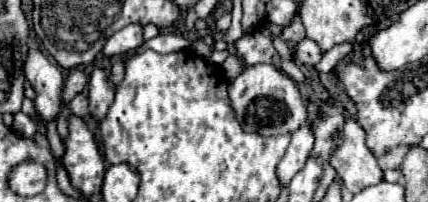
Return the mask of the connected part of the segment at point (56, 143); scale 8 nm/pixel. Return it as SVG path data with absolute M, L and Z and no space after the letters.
M52 121L52 123L48 123L46 127L48 127L48 143L50 143L50 149L52 149L52 155L54 155L54 157L62 157L64 151L66 151L66 147L64 147L62 139L60 139L58 133L56 133L56 123Z

